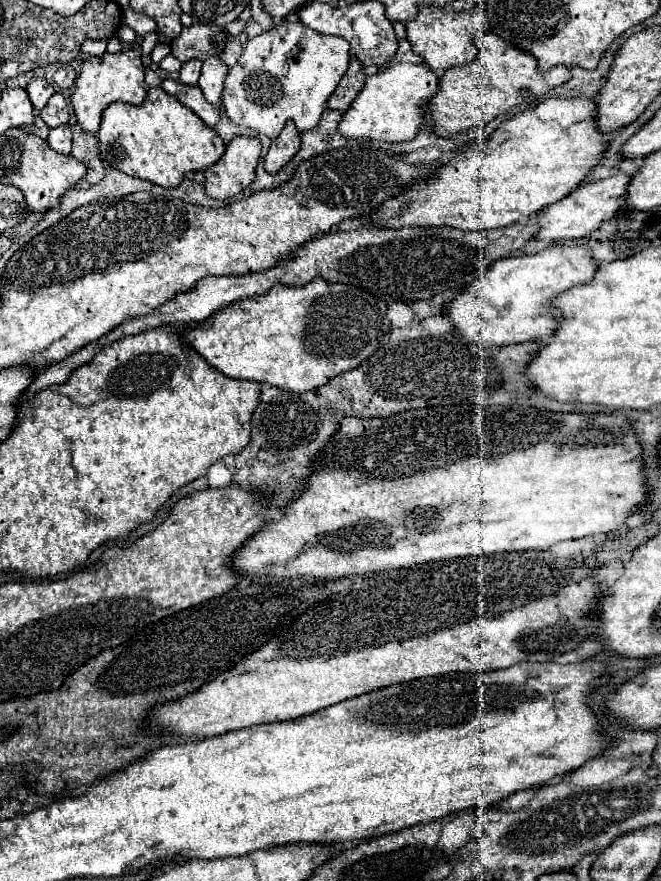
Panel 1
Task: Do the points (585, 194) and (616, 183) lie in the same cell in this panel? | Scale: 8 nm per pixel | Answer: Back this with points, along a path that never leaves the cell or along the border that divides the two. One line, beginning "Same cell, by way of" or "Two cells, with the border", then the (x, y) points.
Same cell, by way of (599, 187)

